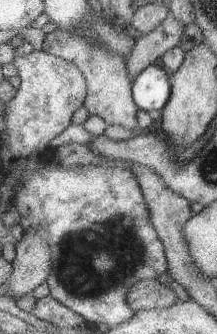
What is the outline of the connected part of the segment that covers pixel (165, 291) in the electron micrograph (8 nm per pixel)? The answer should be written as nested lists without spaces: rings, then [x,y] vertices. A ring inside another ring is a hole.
[[[145,279],[136,282],[128,296],[129,306],[134,312],[172,308],[181,302],[178,294],[170,285],[162,284],[157,279]]]

